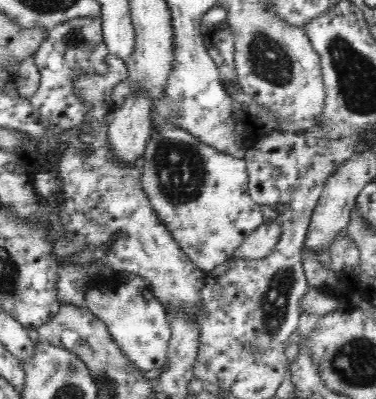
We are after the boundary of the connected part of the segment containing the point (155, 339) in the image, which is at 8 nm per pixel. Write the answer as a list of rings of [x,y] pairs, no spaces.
[[[125,273],[125,279],[127,282],[118,285],[91,284],[85,296],[87,310],[107,326],[112,339],[135,367],[143,372],[161,368],[166,363],[172,335],[169,312],[142,277]]]

